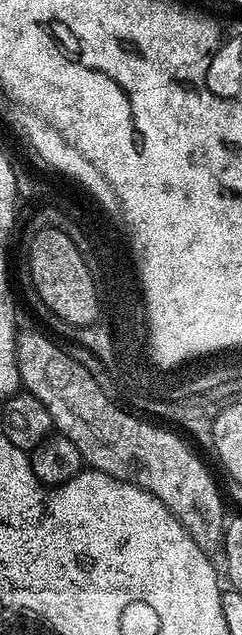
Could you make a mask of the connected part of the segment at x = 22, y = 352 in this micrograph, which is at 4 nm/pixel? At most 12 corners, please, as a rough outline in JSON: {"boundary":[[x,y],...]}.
{"boundary":[[44,334],[21,387],[91,469],[162,500],[205,556],[220,490],[175,429],[119,410]]}

